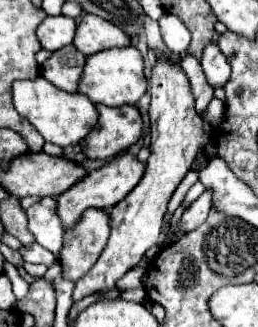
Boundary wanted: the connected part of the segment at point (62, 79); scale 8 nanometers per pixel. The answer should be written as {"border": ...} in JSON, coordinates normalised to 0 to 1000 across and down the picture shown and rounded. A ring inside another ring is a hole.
{"border":[[[252,138],[221,150],[198,168],[198,180],[182,180],[159,199],[159,229],[229,272],[283,284],[306,266],[329,180],[337,174],[314,156],[298,156],[283,138]]]}

